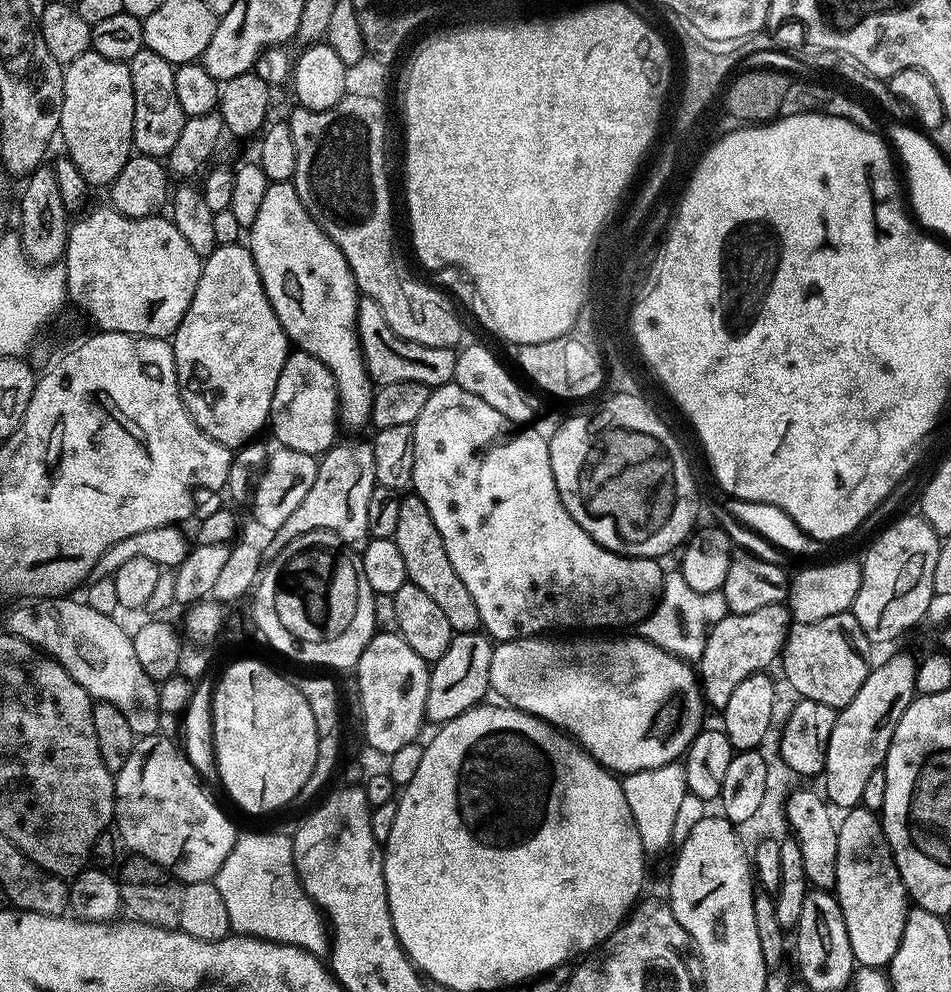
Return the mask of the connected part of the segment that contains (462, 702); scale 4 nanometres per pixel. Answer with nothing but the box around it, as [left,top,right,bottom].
[424,630,493,726]

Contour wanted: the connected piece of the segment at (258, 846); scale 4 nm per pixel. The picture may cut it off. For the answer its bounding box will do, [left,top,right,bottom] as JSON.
[214,832,330,957]

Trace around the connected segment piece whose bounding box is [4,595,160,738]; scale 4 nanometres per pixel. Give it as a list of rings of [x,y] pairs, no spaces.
[[[67,595],[63,596],[41,596],[39,598],[24,598],[8,612],[4,624],[7,635],[17,636],[20,640],[25,640],[33,648],[41,651],[46,656],[51,656],[63,666],[92,697],[93,701],[113,704],[122,710],[122,714],[130,722],[130,730],[133,737],[154,736],[160,732],[160,690],[157,681],[142,670],[138,662],[138,654],[134,654],[134,642],[132,641],[129,629],[124,629],[119,624],[119,619],[98,614],[89,604],[85,604],[83,599],[68,600]]]

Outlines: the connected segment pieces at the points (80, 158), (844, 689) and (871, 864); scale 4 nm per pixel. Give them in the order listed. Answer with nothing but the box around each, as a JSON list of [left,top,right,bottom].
[[59,51,134,188],[782,611,870,710],[834,806,910,970]]

